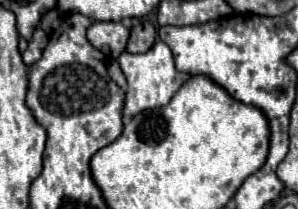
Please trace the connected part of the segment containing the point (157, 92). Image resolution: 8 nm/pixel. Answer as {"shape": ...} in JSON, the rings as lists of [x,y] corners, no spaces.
{"shape":[[[155,41],[155,45],[147,53],[141,53],[141,55],[123,51],[119,55],[117,63],[121,65],[121,69],[127,77],[127,85],[129,85],[127,95],[125,95],[125,107],[123,107],[125,115],[137,115],[145,109],[155,109],[155,107],[167,105],[173,99],[173,95],[179,91],[179,87],[191,77],[189,73],[181,73],[175,69],[171,49],[163,41]]]}

